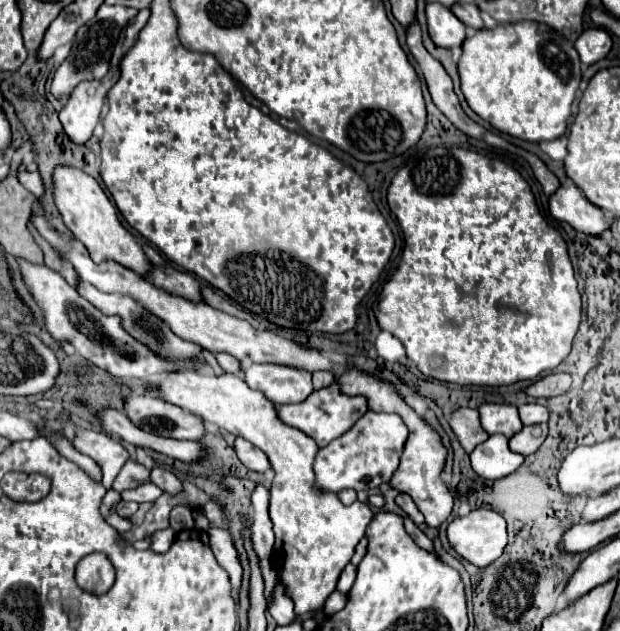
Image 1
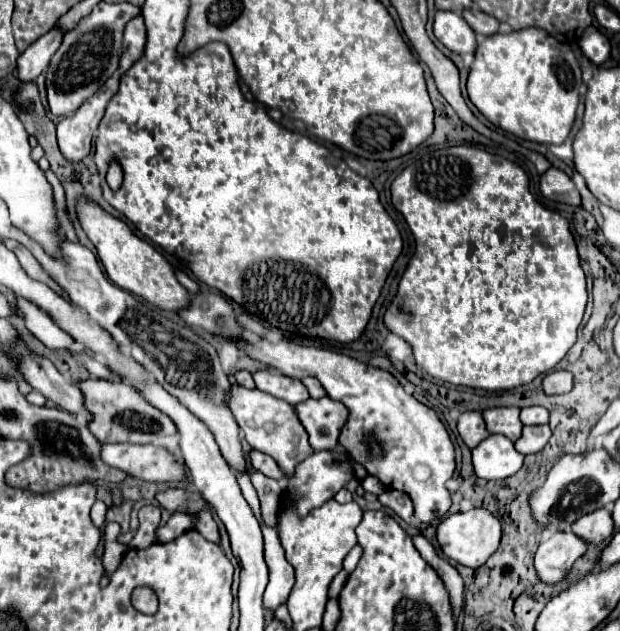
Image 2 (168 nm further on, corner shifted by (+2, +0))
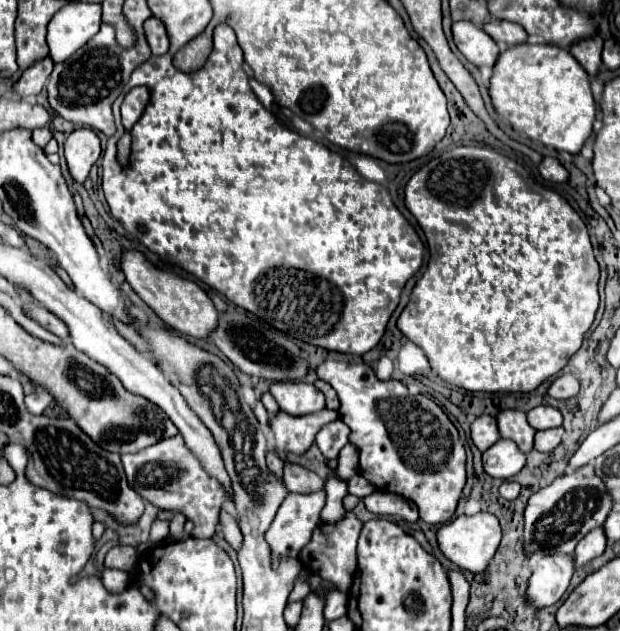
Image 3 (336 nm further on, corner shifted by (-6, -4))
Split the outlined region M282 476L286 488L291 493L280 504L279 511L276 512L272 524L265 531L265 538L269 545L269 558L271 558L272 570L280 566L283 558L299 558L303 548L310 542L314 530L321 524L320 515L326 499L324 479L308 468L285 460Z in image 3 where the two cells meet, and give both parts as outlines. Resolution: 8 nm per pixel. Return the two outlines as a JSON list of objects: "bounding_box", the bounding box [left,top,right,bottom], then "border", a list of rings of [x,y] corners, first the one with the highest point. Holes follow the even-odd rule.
[{"bounding_box":[283,460,325,494],"border":[[[288,460],[284,462],[283,481],[290,492],[309,494],[324,490],[325,481],[315,472]]]},{"bounding_box":[265,490,326,570],"border":[[[326,490],[300,494],[291,492],[288,498],[280,504],[279,511],[276,512],[272,524],[265,531],[265,538],[269,545],[269,558],[271,558],[272,570],[280,566],[283,558],[297,559],[301,555],[303,548],[312,538],[312,534],[321,524],[321,512],[325,505]]]}]

